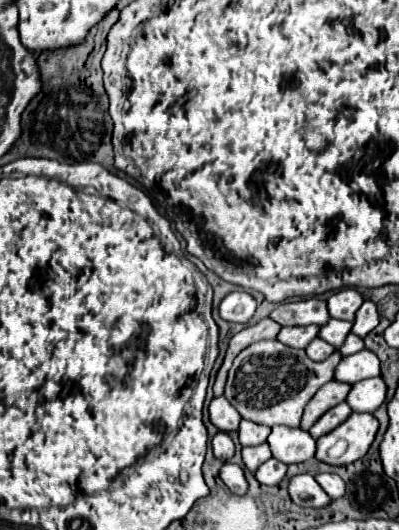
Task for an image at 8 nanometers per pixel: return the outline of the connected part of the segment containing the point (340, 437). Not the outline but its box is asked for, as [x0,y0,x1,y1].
[315,414,379,466]

